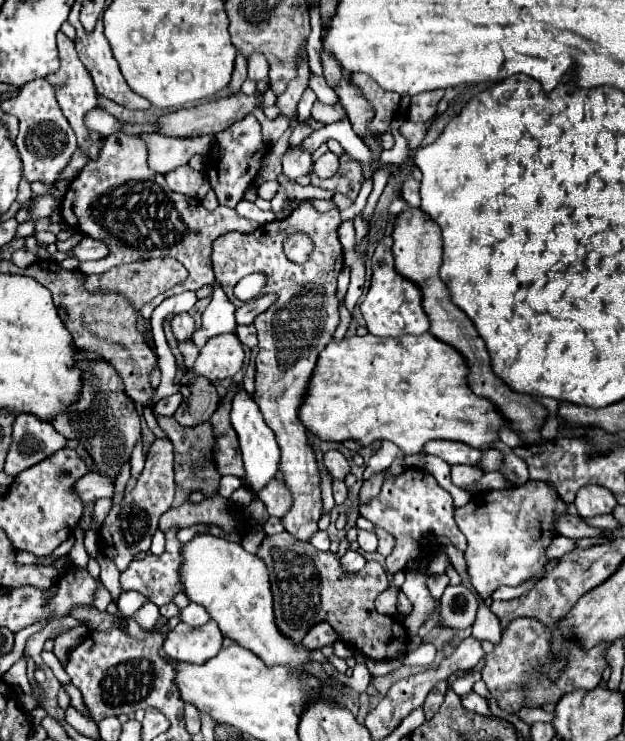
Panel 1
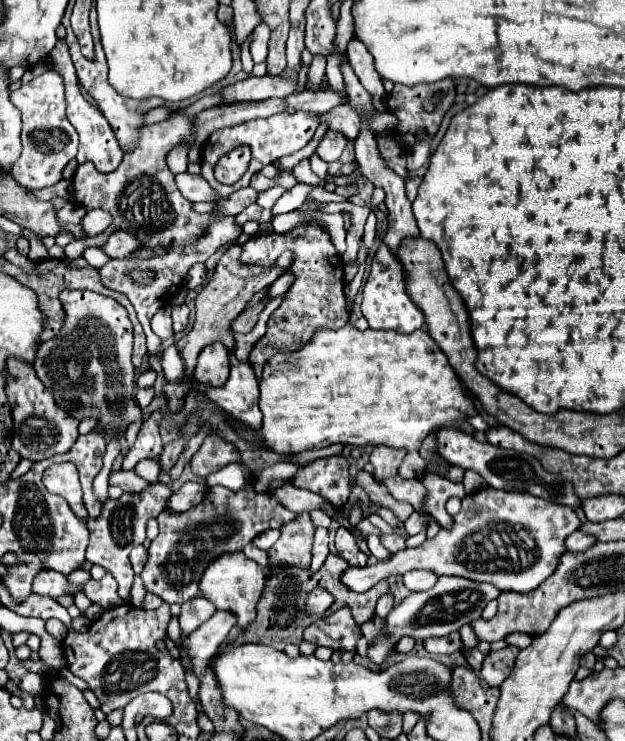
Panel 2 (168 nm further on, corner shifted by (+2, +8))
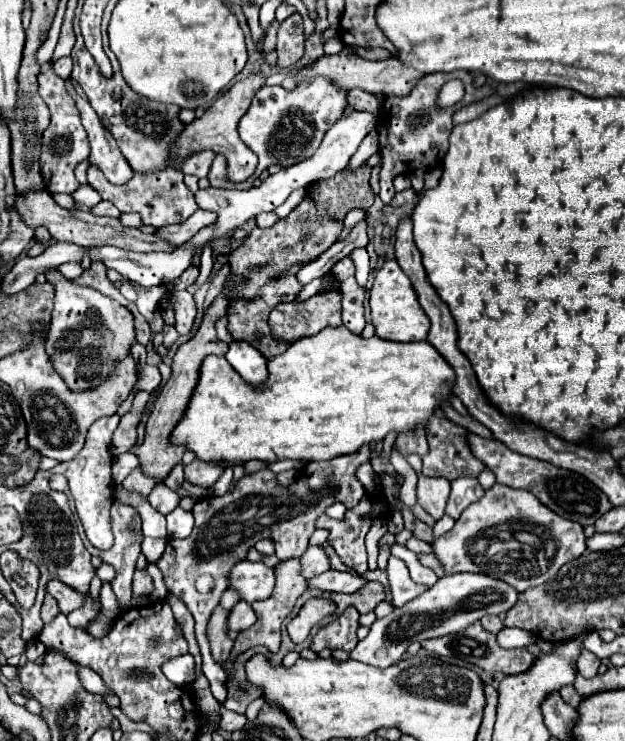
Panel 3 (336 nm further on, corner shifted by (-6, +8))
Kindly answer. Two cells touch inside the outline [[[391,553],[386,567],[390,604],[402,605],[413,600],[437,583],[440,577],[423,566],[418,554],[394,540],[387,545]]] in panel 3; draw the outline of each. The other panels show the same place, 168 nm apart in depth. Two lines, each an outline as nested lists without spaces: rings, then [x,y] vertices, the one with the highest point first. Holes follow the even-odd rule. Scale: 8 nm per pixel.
[[[394,540],[387,545],[391,555],[405,561],[409,568],[411,580],[415,583],[425,585],[427,588],[433,587],[440,577],[431,570],[430,567],[423,566],[418,558],[418,554],[410,551],[407,547],[399,545]]]
[[[390,555],[386,570],[389,579],[387,591],[390,592],[390,604],[405,604],[427,590],[427,586],[411,580],[405,561],[394,557],[394,555]]]

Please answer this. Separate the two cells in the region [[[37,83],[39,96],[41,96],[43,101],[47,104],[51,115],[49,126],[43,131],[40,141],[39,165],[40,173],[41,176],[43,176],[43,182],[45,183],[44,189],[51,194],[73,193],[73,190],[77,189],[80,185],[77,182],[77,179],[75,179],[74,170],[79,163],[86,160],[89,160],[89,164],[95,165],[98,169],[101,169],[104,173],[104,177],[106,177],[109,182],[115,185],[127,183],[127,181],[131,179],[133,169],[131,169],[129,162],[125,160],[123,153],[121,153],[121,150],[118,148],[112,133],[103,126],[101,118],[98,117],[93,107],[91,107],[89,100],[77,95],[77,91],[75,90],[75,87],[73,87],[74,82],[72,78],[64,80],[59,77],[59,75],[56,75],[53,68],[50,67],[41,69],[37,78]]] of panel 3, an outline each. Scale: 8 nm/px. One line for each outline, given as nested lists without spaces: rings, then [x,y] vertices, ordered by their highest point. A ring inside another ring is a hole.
[[[53,68],[41,69],[37,78],[39,96],[50,111],[50,123],[45,128],[40,141],[39,165],[46,191],[49,193],[71,194],[79,187],[74,170],[79,163],[88,160],[90,146],[87,132],[83,128],[80,113],[65,86],[66,80],[56,75]]]
[[[67,78],[65,86],[80,113],[83,128],[87,132],[90,155],[89,164],[95,165],[104,173],[104,177],[115,185],[127,183],[133,174],[129,162],[118,148],[111,132],[103,126],[87,98],[79,97],[72,78]]]

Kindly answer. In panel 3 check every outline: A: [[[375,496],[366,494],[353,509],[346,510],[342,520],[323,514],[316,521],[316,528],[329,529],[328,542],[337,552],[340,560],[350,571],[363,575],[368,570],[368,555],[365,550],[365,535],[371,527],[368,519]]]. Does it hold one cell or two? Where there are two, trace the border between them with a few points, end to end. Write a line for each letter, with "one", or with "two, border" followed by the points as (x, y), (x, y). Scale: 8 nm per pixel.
A: one

